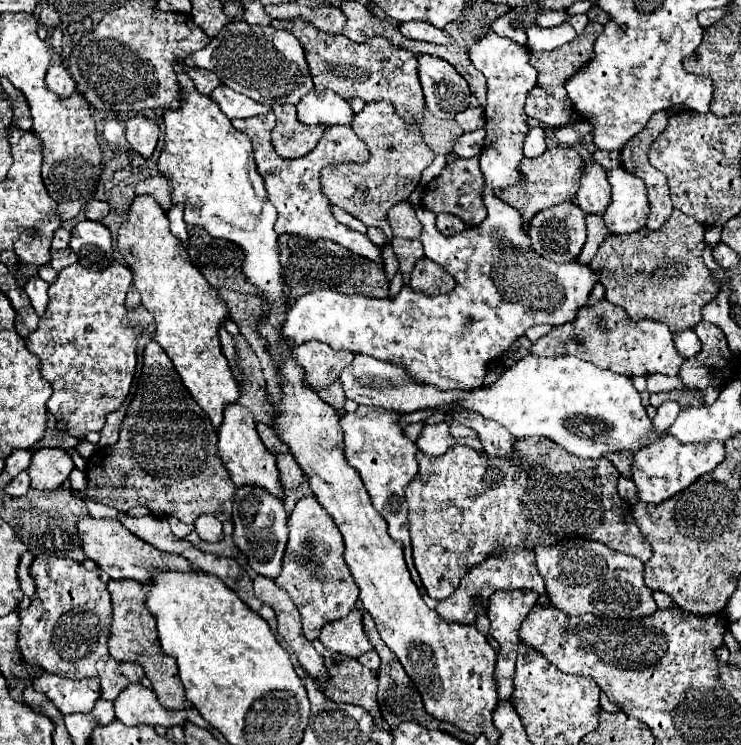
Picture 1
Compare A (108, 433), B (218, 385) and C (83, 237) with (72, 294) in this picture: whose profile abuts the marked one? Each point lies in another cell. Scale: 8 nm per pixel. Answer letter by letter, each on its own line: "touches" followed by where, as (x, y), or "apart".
A: touches (106, 419)
B: touches (149, 313)
C: touches (94, 269)

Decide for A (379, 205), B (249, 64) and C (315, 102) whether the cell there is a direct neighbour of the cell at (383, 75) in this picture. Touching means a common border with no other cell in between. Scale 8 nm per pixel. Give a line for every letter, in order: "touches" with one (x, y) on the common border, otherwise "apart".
A: touches (394, 108)
B: touches (304, 55)
C: touches (333, 91)

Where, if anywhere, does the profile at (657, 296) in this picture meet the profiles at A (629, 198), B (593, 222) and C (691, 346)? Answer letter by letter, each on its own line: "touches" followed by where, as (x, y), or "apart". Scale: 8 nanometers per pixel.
A: touches (629, 232)
B: touches (597, 248)
C: touches (683, 328)

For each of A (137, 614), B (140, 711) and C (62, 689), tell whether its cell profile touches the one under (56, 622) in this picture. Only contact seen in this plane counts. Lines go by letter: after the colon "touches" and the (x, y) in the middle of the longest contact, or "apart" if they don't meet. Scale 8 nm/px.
A: touches (109, 636)
B: touches (125, 687)
C: touches (77, 678)

